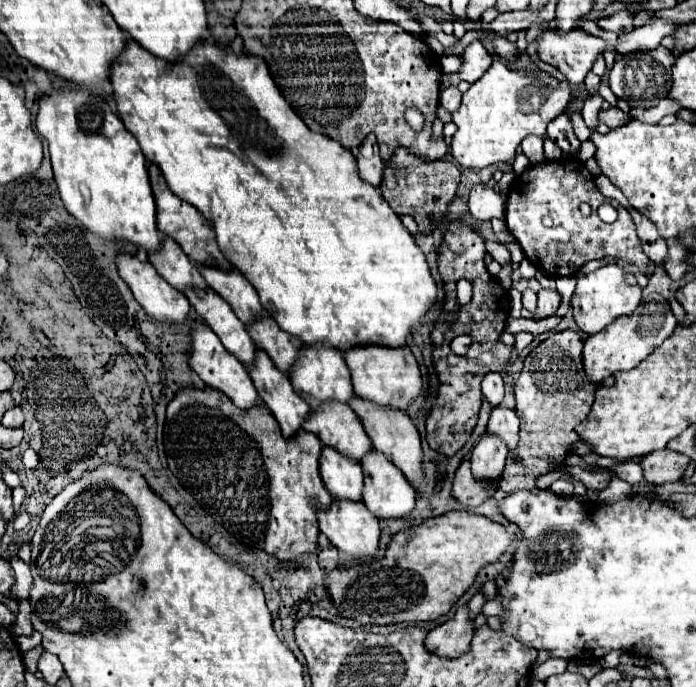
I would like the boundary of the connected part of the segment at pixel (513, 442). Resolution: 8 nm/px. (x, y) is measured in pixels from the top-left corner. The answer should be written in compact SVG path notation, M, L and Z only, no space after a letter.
M493 406L491 408L491 418L487 424L487 430L491 434L499 434L505 444L509 446L509 450L513 446L517 446L517 432L519 432L519 418L515 414L515 410L509 410L505 406Z

